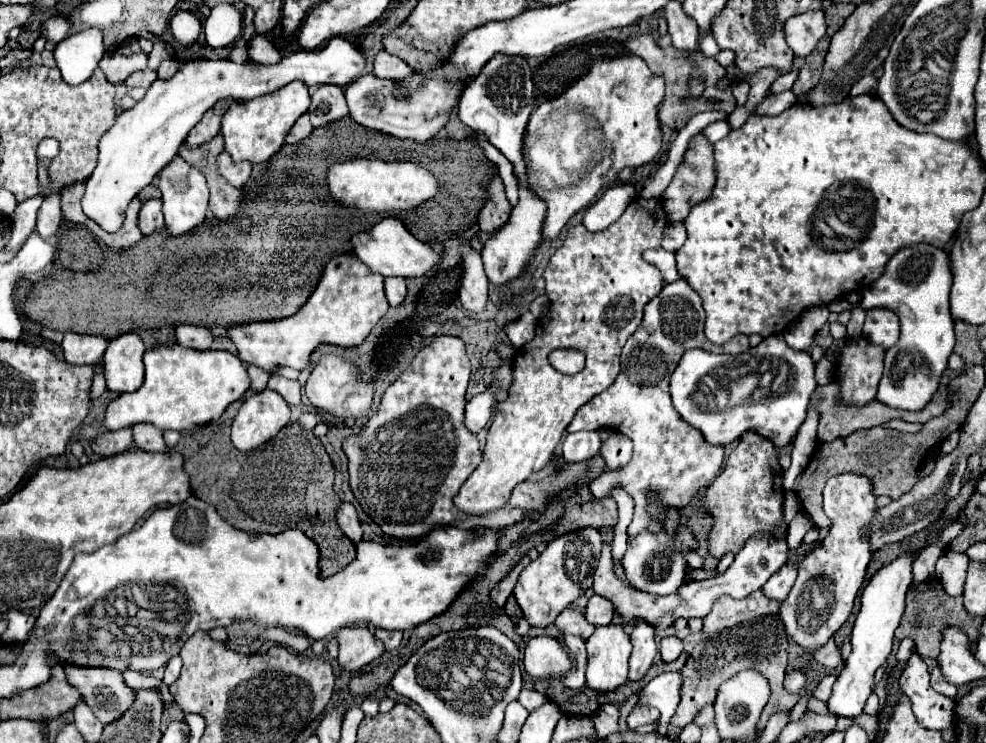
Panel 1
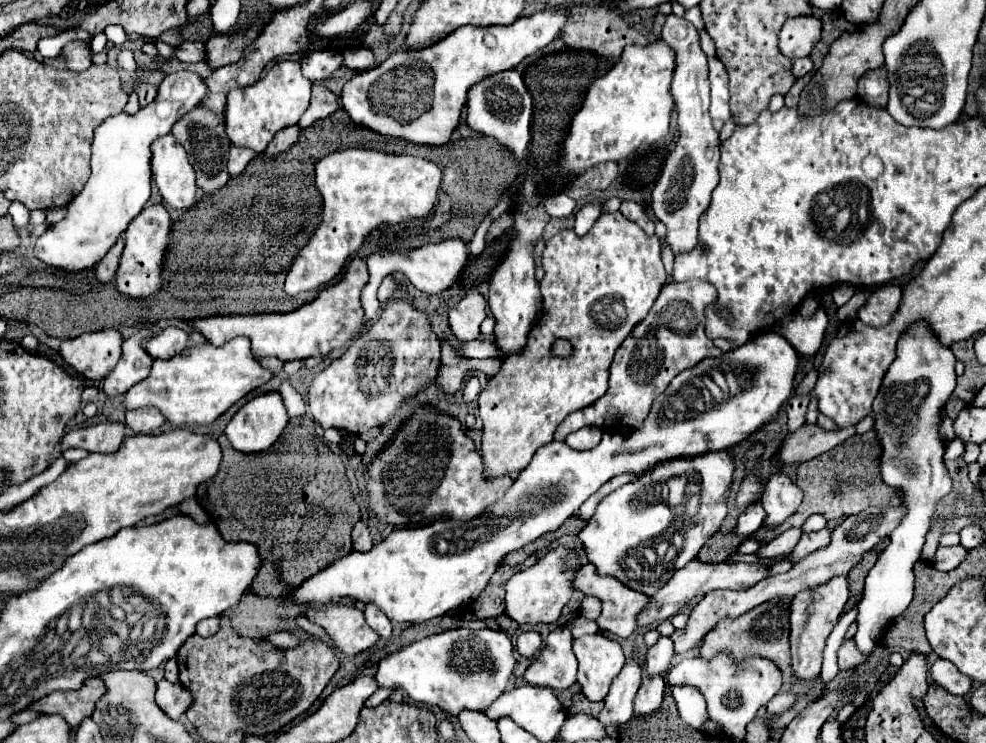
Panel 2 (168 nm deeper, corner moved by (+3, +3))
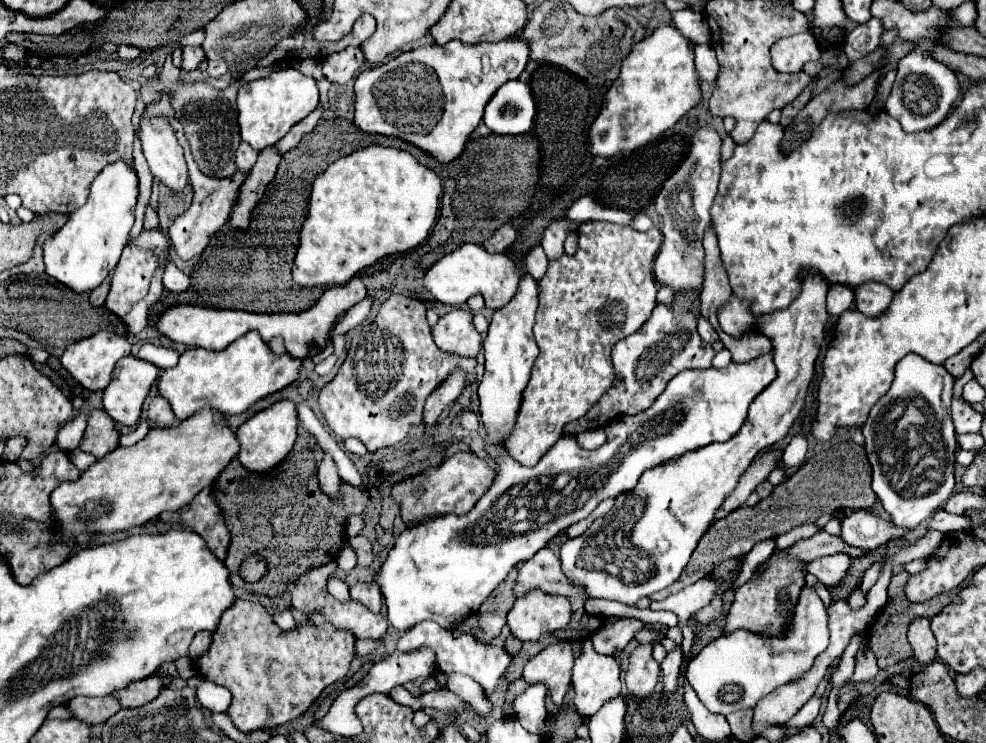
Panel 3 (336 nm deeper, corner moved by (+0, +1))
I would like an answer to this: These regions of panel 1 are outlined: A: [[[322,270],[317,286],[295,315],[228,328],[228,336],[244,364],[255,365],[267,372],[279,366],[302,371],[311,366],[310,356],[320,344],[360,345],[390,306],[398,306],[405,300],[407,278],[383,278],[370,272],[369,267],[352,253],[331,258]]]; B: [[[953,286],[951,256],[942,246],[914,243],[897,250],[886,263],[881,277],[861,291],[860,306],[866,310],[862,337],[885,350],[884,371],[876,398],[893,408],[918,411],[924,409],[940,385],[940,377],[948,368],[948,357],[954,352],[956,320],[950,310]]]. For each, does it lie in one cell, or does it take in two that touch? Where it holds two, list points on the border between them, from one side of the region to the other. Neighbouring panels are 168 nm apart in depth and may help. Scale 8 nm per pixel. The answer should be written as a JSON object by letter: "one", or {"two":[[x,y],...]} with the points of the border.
{"A":{"two":[[385,278],[383,281],[384,292],[390,305]]},"B":{"two":[[866,310],[874,307],[887,308],[898,319],[898,338],[895,344],[886,351]]}}

